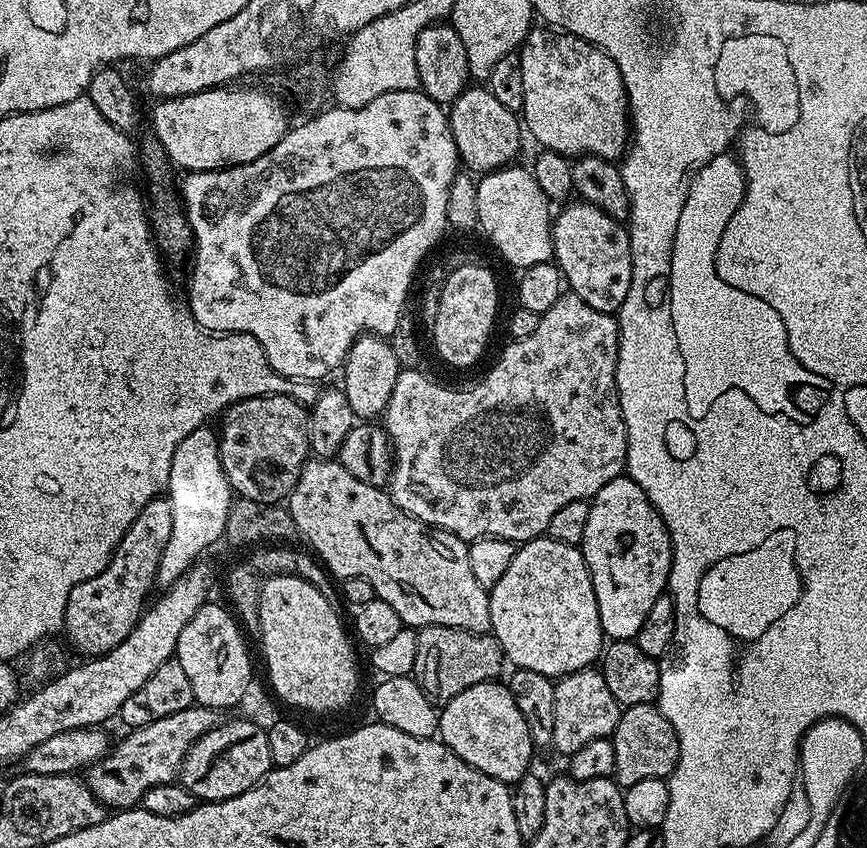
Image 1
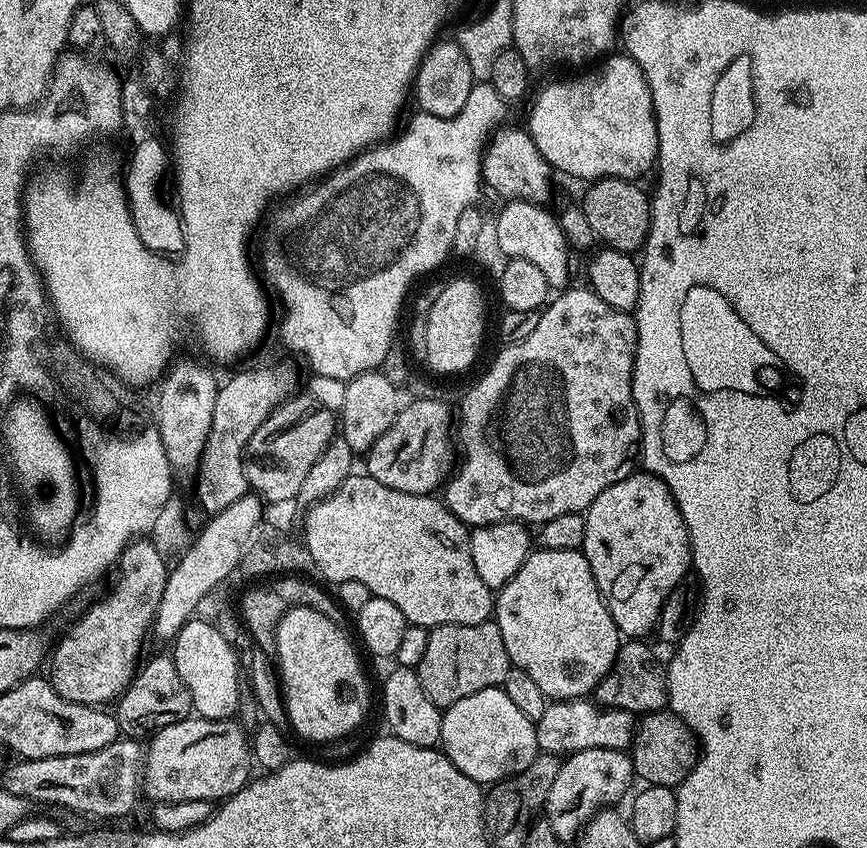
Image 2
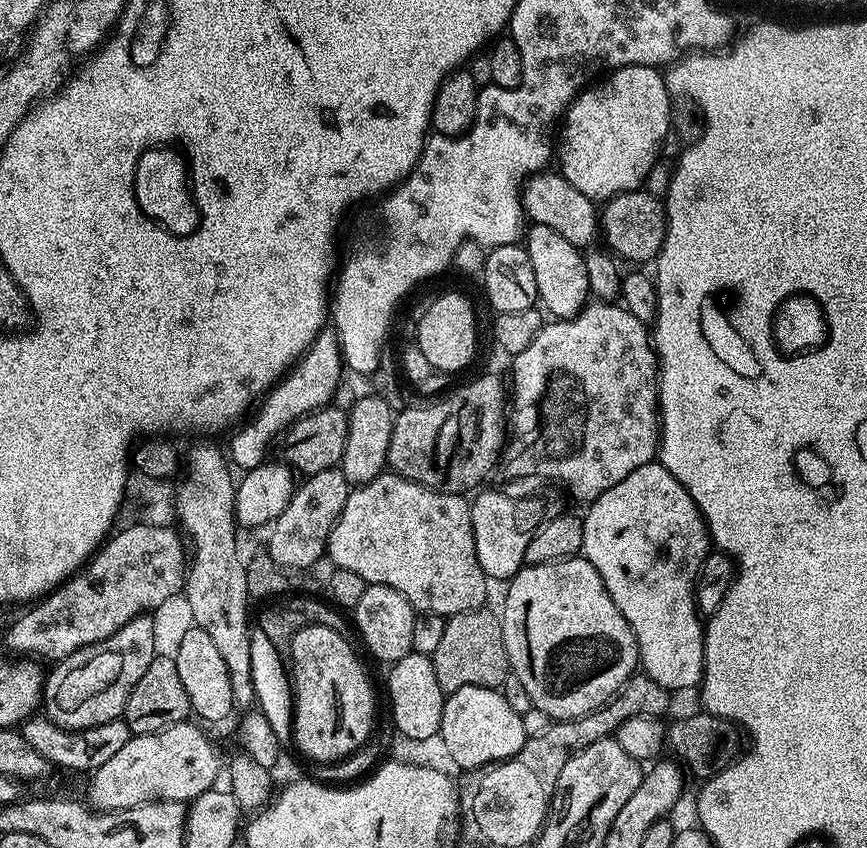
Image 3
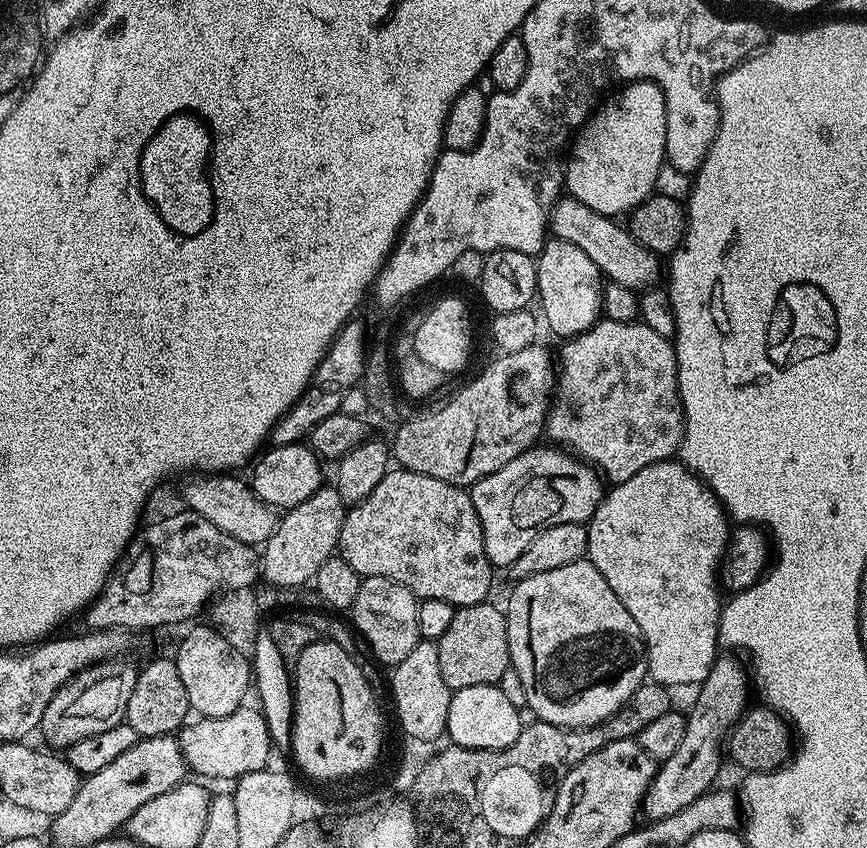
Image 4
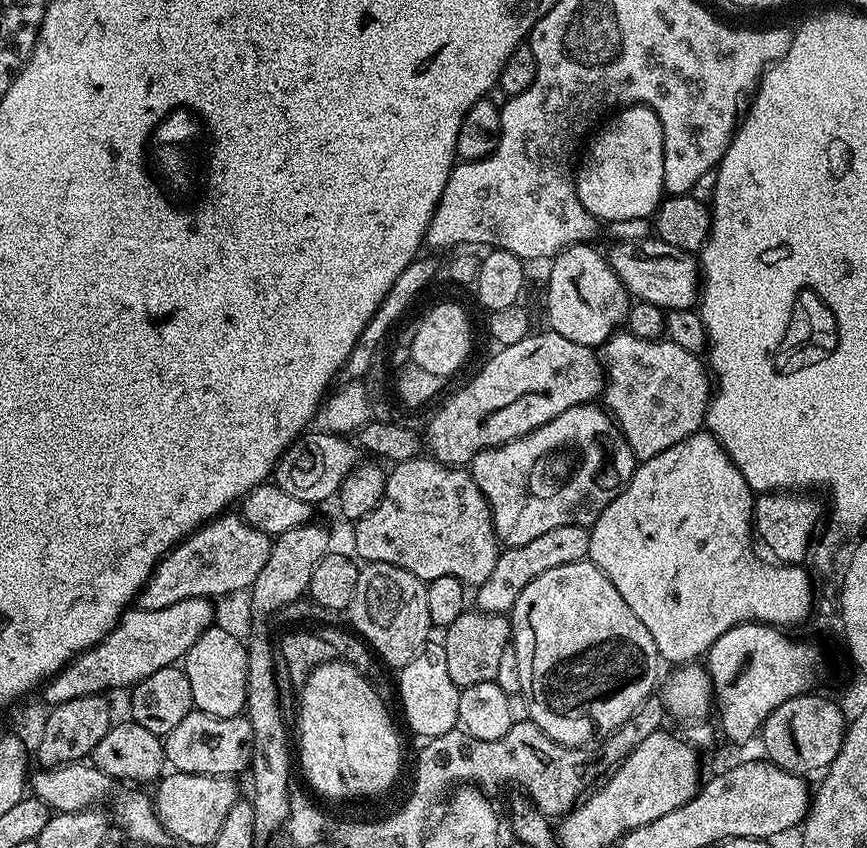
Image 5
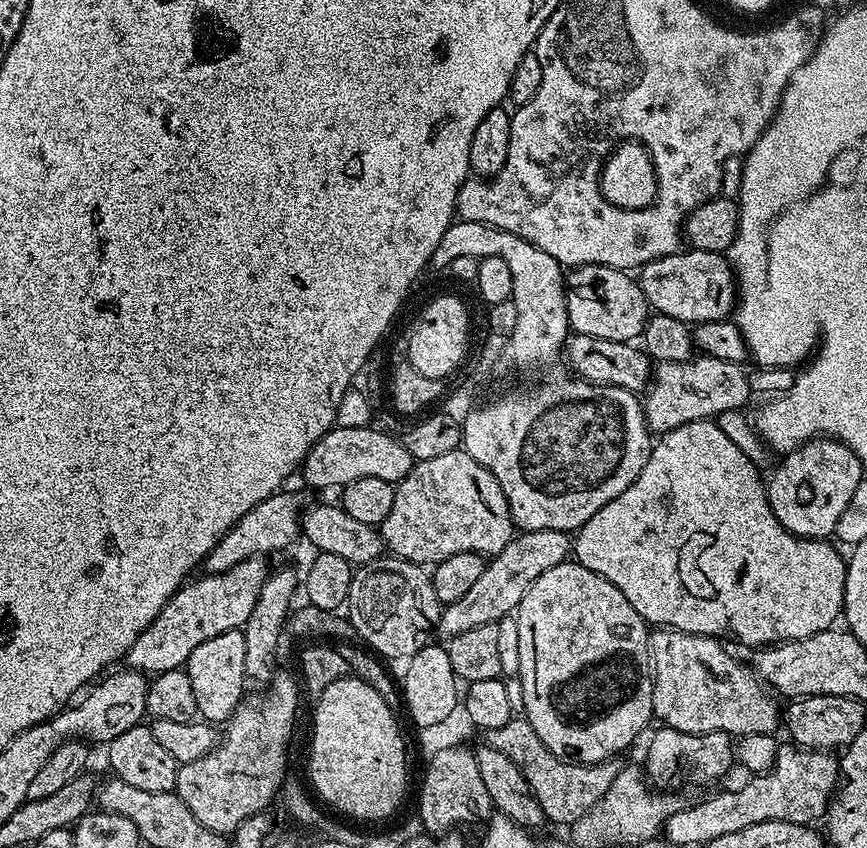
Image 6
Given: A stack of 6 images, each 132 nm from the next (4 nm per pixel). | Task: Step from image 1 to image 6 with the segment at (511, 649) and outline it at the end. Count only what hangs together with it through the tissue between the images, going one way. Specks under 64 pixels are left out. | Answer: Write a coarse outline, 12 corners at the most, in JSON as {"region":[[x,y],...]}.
{"region":[[565,562],[526,590],[523,715],[557,758],[601,764],[653,723],[646,622]]}

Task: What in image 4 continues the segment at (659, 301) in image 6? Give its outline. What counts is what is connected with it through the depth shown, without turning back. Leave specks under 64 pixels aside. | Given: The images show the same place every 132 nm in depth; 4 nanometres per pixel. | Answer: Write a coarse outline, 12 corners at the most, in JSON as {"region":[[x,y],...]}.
{"region":[[557,200],[550,232],[611,283],[652,290],[661,257],[625,225]]}

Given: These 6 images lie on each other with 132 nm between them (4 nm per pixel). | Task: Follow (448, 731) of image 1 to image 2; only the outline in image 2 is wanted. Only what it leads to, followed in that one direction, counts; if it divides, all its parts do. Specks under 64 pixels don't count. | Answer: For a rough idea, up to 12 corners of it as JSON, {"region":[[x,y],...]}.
{"region":[[503,687],[443,709],[439,747],[491,786],[537,758]]}

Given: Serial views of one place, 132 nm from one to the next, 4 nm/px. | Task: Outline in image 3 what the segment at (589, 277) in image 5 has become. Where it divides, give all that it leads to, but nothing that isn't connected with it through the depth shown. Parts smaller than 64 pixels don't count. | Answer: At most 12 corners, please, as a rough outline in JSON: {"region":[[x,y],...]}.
{"region":[[550,226],[523,237],[552,318],[589,303],[585,253]]}

